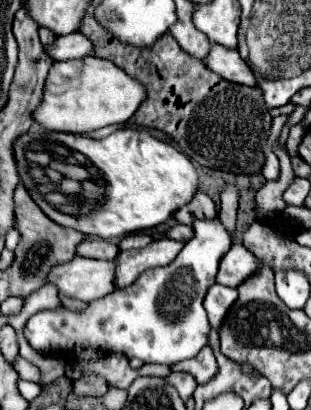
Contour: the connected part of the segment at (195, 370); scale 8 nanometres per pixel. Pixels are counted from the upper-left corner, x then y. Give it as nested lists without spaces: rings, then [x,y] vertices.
[[[204,346],[196,358],[184,360],[172,366],[172,372],[188,372],[196,378],[198,384],[206,384],[216,374],[216,370],[218,370],[218,364],[210,346]]]

